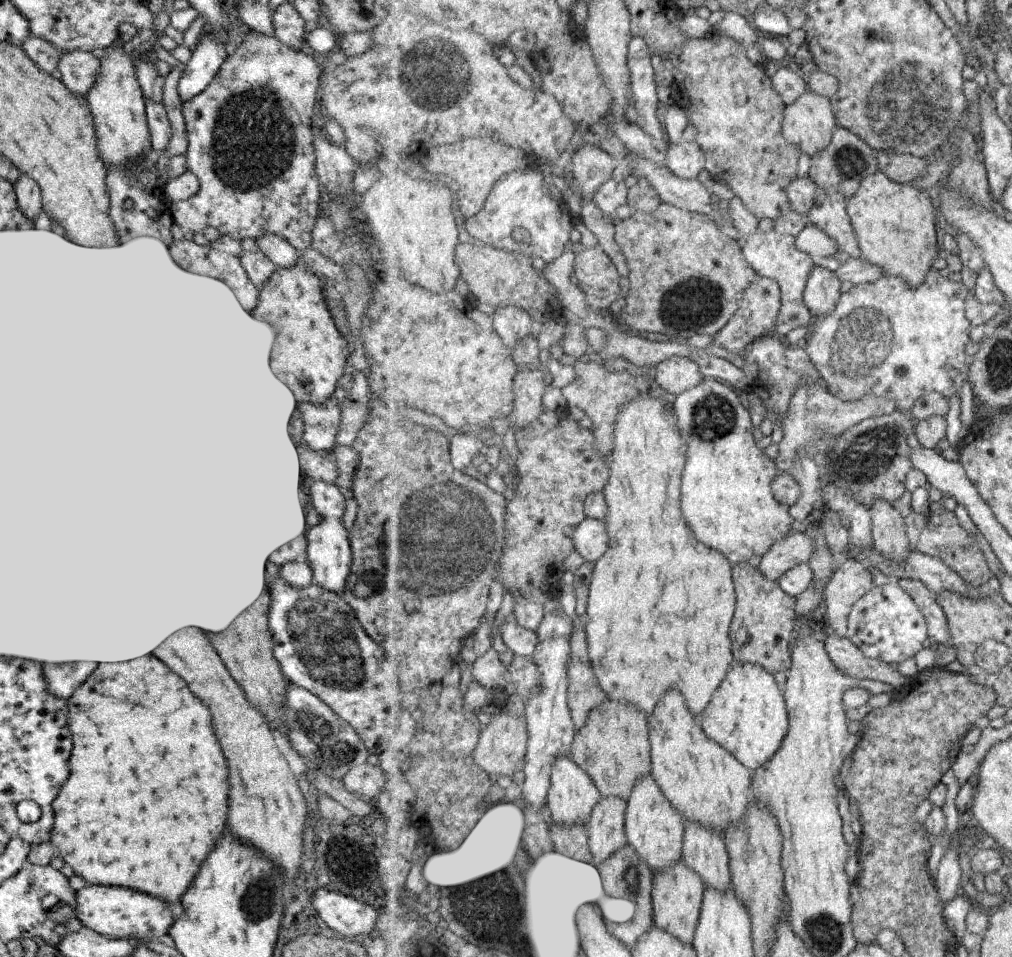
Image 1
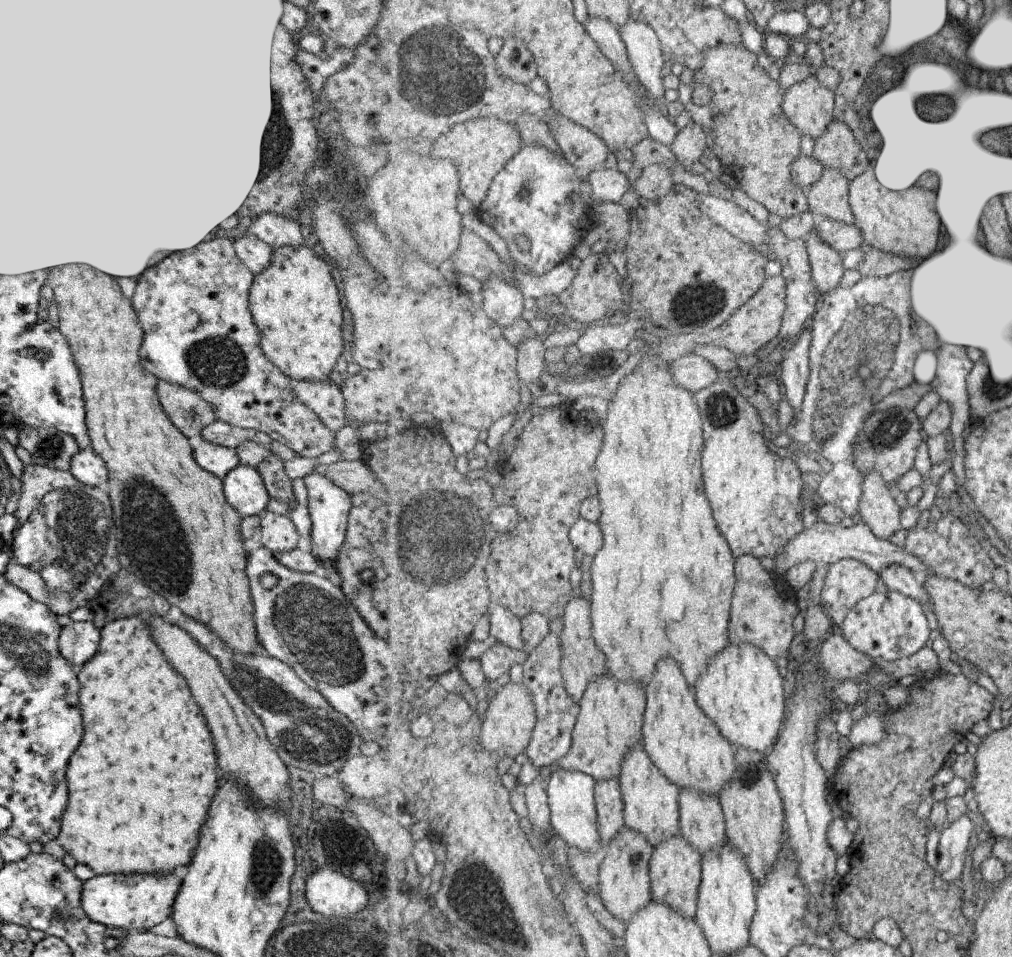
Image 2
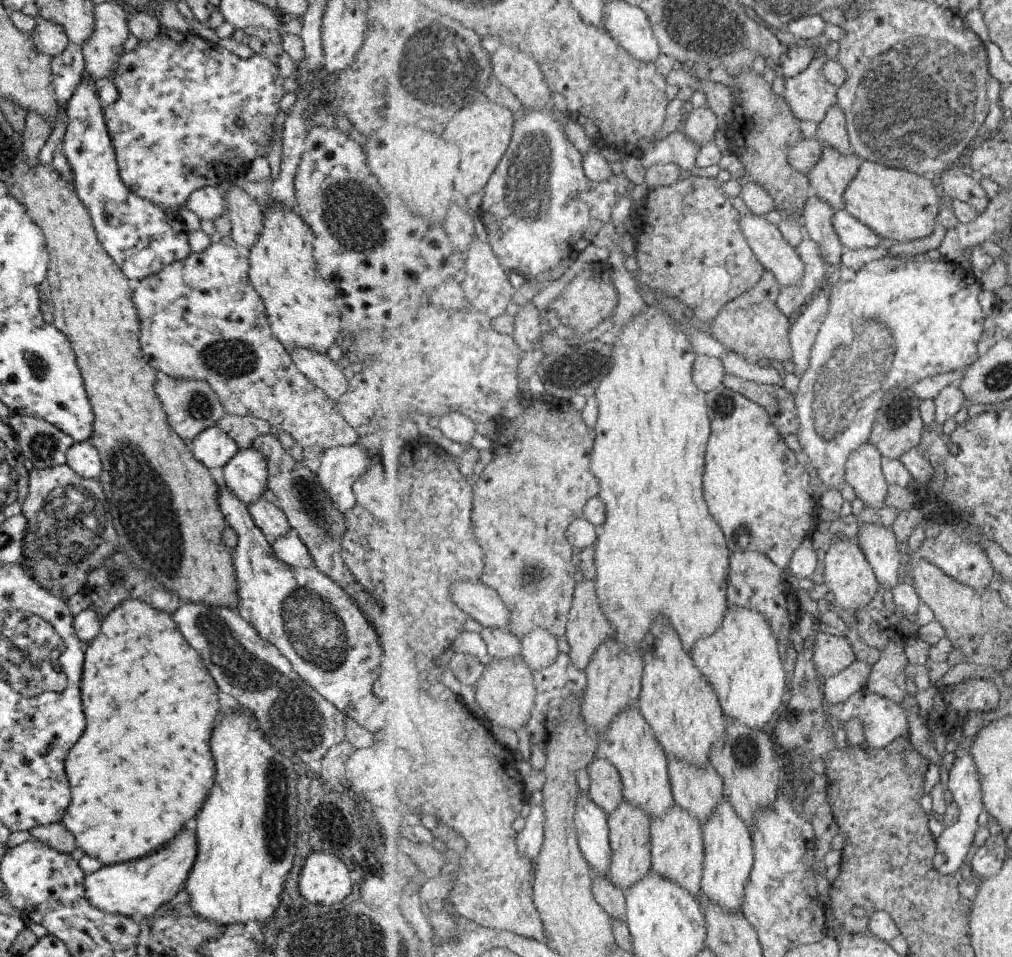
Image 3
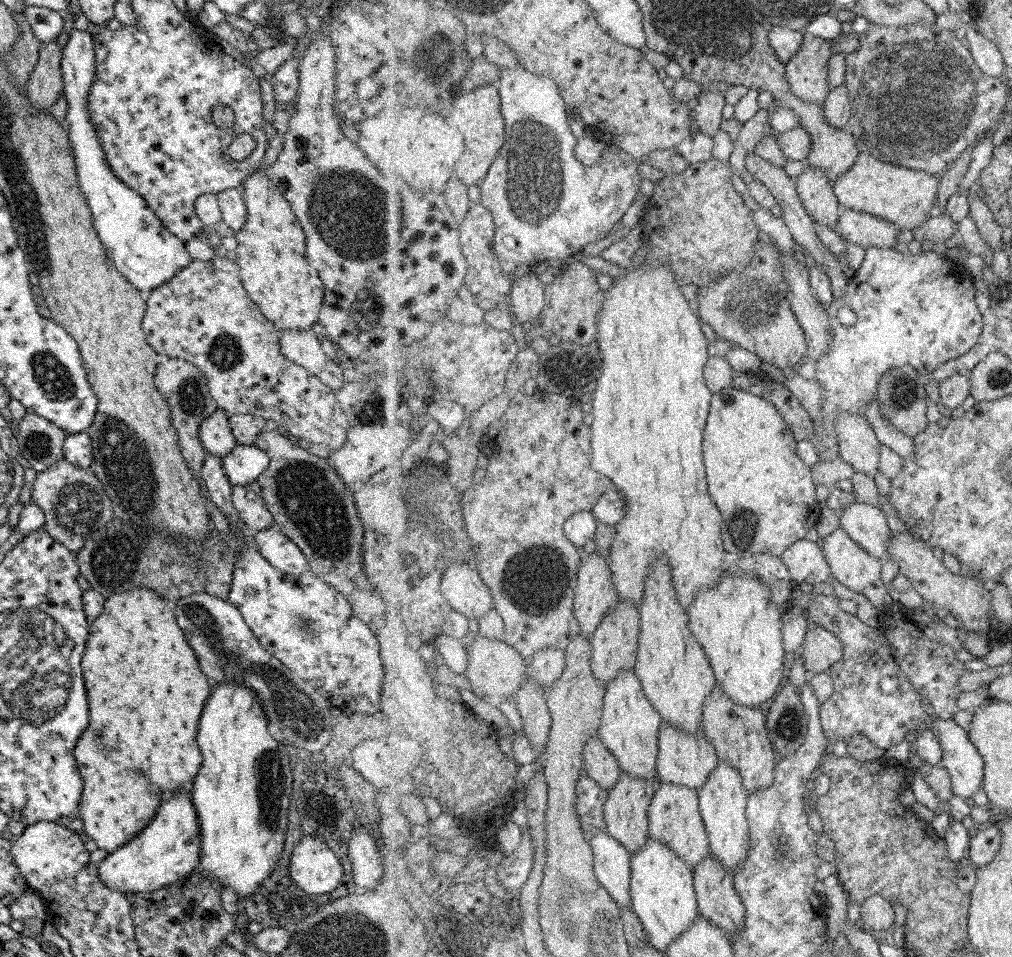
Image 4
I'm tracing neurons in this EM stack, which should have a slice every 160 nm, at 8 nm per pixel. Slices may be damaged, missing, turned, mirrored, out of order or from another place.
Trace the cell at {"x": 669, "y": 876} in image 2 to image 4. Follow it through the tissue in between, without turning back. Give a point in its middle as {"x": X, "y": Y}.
{"x": 675, "y": 818}

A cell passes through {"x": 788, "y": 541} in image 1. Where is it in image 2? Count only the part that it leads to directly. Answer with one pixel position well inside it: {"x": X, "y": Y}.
{"x": 824, "y": 544}

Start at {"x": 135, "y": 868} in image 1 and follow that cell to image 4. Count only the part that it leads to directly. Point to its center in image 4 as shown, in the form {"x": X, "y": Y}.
{"x": 144, "y": 687}

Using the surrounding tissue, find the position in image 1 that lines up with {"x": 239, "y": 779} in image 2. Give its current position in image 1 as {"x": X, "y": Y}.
{"x": 239, "y": 779}

